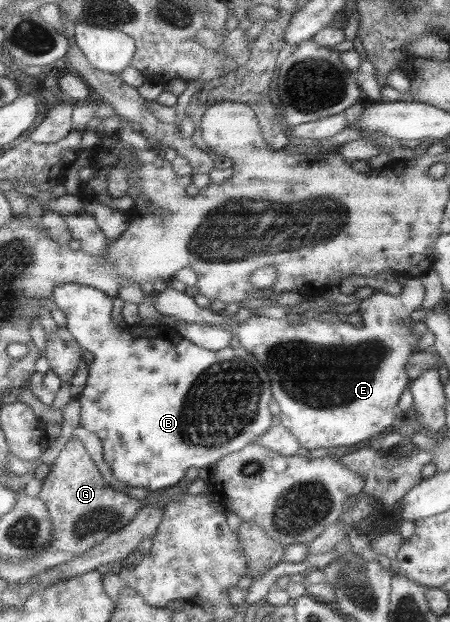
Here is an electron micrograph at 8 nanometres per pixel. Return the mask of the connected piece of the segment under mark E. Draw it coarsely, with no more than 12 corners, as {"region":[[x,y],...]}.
{"region":[[167,287],[116,297],[221,327],[266,371],[301,448],[394,429],[425,289],[237,322]]}

